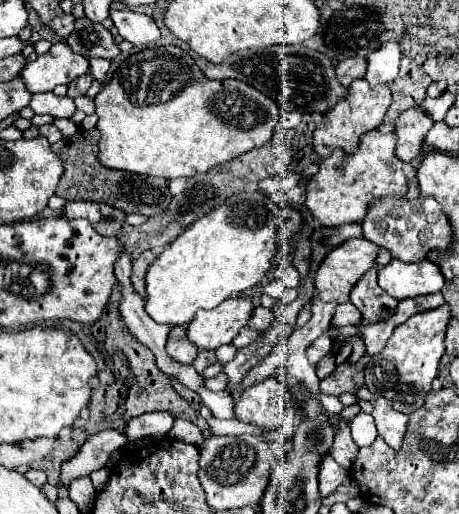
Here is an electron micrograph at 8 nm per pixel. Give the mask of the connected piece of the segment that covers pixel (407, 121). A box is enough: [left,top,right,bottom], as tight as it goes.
[394,106,434,162]

